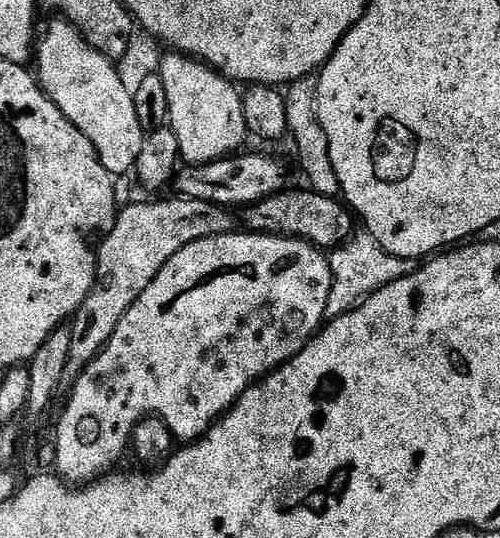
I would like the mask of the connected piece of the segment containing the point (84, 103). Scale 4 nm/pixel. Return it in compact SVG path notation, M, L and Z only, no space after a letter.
M66 20L51 22L42 27L33 51L34 69L37 71L37 81L44 94L50 98L60 114L66 116L84 136L91 141L101 164L112 176L119 174L130 175L137 164L137 156L141 156L141 144L145 131L141 128L141 120L137 120L135 96L130 85L123 83L119 70L114 61L93 49L87 41L79 35L73 23Z

